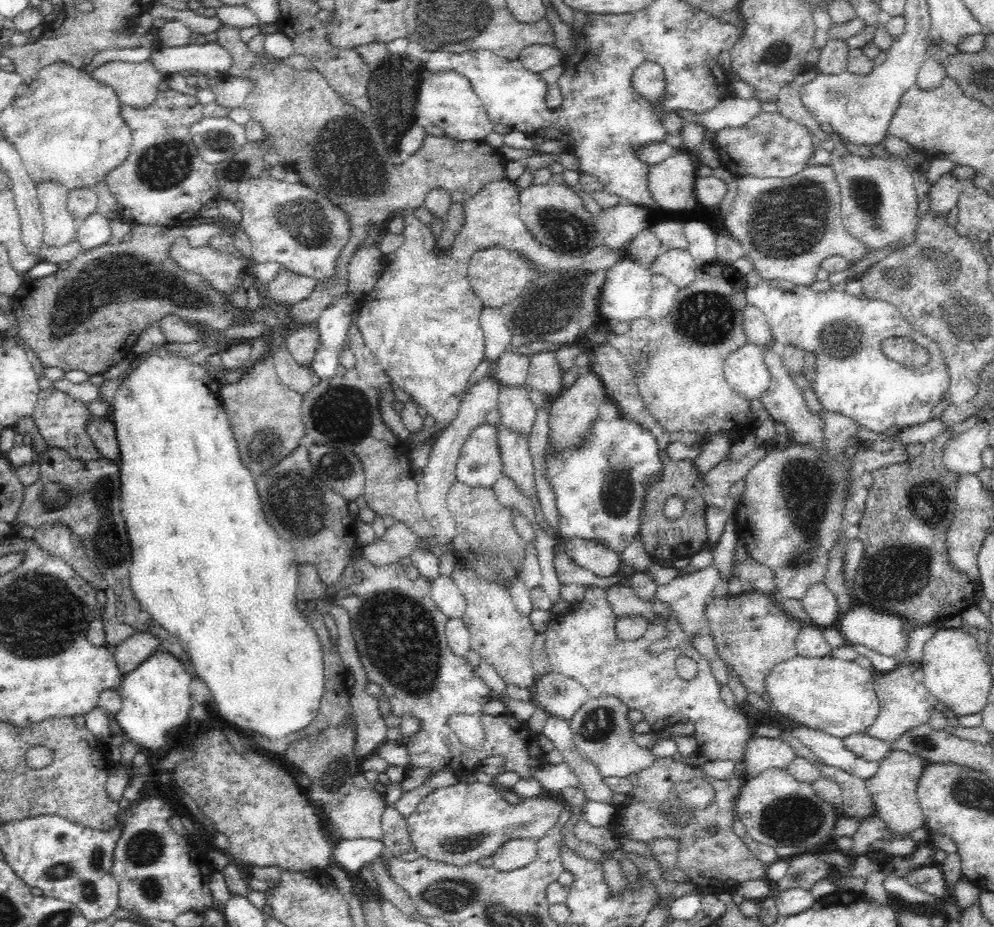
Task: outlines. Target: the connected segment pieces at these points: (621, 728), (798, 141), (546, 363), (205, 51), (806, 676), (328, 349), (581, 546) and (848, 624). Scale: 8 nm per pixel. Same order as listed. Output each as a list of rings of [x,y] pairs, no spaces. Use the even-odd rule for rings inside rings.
[[[602,696],[602,698],[590,698],[570,720],[574,748],[578,748],[580,758],[598,768],[598,776],[602,780],[630,778],[632,774],[646,770],[658,760],[658,756],[654,756],[652,750],[646,750],[632,740],[634,724],[628,722],[626,718],[628,712],[630,708],[618,698]]]
[[[760,112],[742,128],[724,128],[716,132],[716,150],[720,154],[722,166],[740,176],[754,176],[754,178],[790,178],[800,174],[814,154],[812,132],[806,126],[800,126],[784,116]]]
[[[538,352],[532,356],[530,376],[528,376],[528,388],[534,392],[542,392],[548,396],[548,400],[554,400],[560,396],[566,388],[564,376],[568,372],[562,370],[556,352]]]
[[[196,44],[182,48],[154,48],[152,64],[158,66],[160,72],[172,76],[180,70],[200,72],[208,78],[226,78],[228,70],[232,68],[232,54],[216,44]]]
[[[796,656],[792,660],[772,666],[766,682],[766,698],[774,704],[774,712],[788,716],[796,724],[822,730],[840,740],[862,734],[872,726],[880,714],[880,700],[874,690],[870,674],[856,662]]]
[[[346,292],[346,296],[342,296],[340,300],[336,300],[334,306],[328,308],[328,310],[322,314],[322,320],[318,322],[318,348],[316,348],[316,356],[314,356],[314,360],[312,360],[312,374],[316,374],[316,376],[320,378],[320,382],[322,382],[322,380],[332,380],[332,378],[338,376],[340,354],[350,348],[350,346],[348,346],[348,330],[350,330],[350,314],[352,314],[354,302],[356,302],[356,300],[354,300],[352,296],[348,296],[348,292]]]
[[[562,540],[566,554],[574,564],[578,564],[584,570],[590,570],[598,578],[612,578],[622,560],[618,552],[612,552],[598,542],[592,540]]]
[[[854,606],[842,622],[842,634],[850,646],[864,644],[882,656],[898,656],[904,650],[904,620],[874,612],[870,606]]]

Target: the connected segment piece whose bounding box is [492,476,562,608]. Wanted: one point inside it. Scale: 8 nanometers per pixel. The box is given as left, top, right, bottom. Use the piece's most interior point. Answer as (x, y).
(511, 497)

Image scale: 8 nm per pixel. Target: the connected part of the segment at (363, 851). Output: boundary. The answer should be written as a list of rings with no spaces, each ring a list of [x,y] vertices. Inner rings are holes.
[[[344,840],[332,852],[332,864],[344,872],[360,872],[368,862],[380,860],[380,854],[388,850],[380,840]]]

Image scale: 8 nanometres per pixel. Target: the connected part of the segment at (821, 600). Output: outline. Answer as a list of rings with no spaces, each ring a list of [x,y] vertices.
[[[824,582],[812,586],[806,592],[806,596],[802,598],[802,604],[804,604],[808,616],[814,620],[812,624],[818,628],[830,626],[840,614],[836,596],[832,594],[832,590],[828,590],[828,586],[824,586]]]

